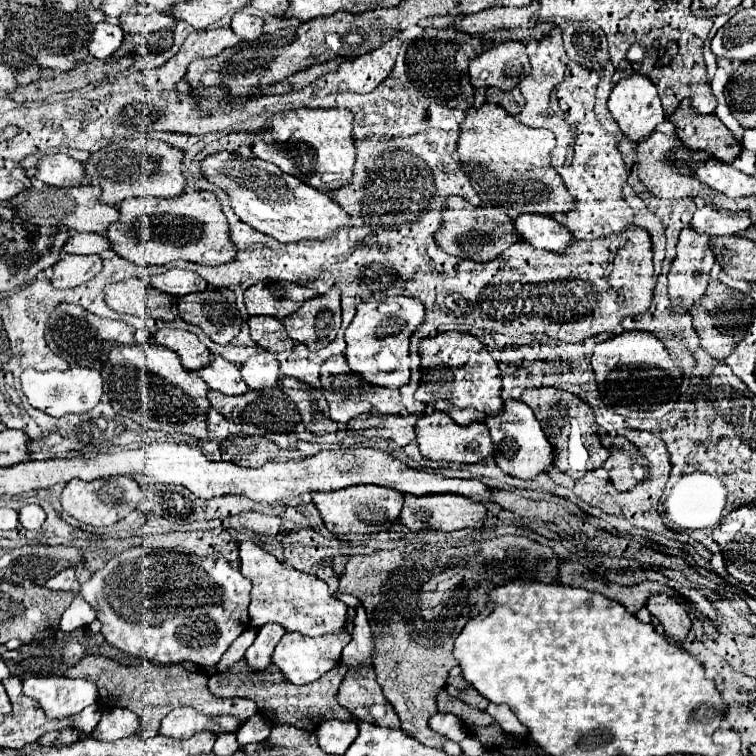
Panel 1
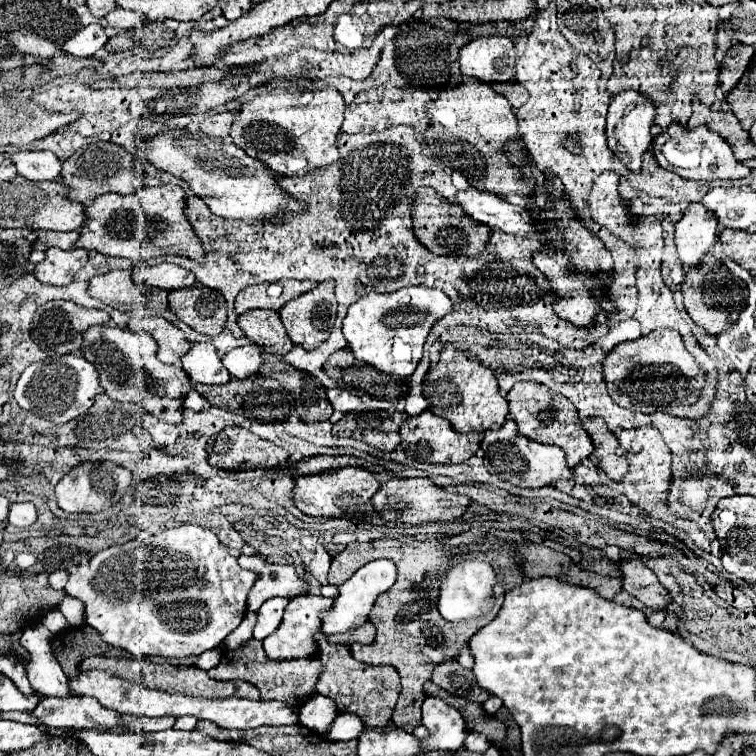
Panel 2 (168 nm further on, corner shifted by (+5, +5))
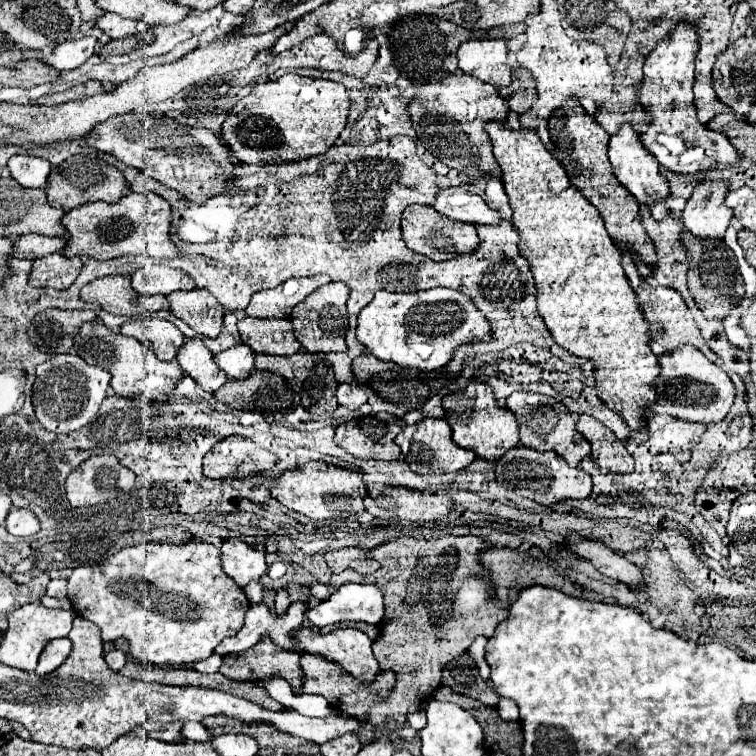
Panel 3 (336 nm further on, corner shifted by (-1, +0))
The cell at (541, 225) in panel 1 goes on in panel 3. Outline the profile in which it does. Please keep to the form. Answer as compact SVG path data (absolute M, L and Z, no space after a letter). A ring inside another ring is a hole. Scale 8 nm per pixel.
M444 188L436 194L432 208L452 220L468 224L500 224L500 214L490 210L482 196L470 194L466 188Z

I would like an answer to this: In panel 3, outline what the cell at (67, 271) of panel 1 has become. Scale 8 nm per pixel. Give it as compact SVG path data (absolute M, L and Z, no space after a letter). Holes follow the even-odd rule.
M50 254L34 260L32 270L28 274L28 284L36 288L68 288L80 274L82 260L66 258L62 254Z

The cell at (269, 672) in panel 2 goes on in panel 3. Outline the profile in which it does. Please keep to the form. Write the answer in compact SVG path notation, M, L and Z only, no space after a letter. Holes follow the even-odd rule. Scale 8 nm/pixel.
M262 638L256 646L252 646L244 654L224 656L220 674L238 680L238 670L252 670L250 674L252 680L262 676L280 676L288 680L288 684L296 694L300 694L302 688L300 654L292 650L278 650L278 646L270 642L270 638Z

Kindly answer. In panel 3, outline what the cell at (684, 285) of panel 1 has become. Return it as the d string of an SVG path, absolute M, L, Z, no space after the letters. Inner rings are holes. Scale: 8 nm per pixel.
M706 180L698 184L682 212L684 226L698 238L722 238L734 216L732 210L724 206L728 192L726 180Z

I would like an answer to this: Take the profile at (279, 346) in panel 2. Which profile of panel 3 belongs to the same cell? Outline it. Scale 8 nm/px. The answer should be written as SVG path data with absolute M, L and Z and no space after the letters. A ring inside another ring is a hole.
M242 318L238 322L240 340L250 346L256 354L292 356L302 346L294 336L294 326L290 318Z

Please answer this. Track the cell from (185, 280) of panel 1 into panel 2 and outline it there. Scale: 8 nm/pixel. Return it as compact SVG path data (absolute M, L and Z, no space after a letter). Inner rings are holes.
M160 263L160 265L138 265L136 267L136 281L138 283L146 283L152 287L160 287L160 289L184 289L184 287L194 287L196 279L194 275L174 263Z

